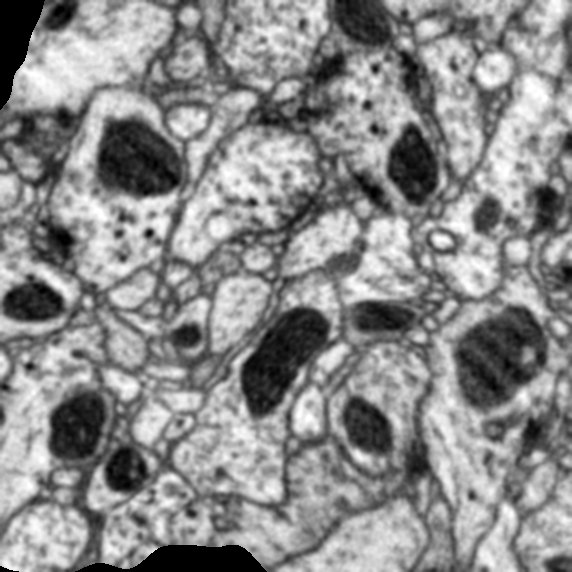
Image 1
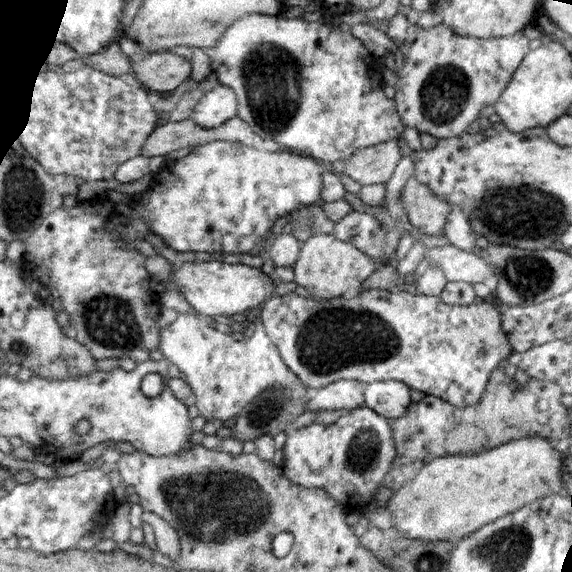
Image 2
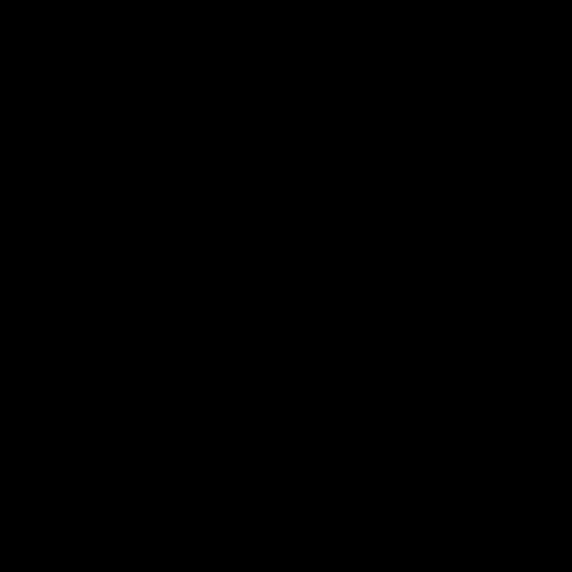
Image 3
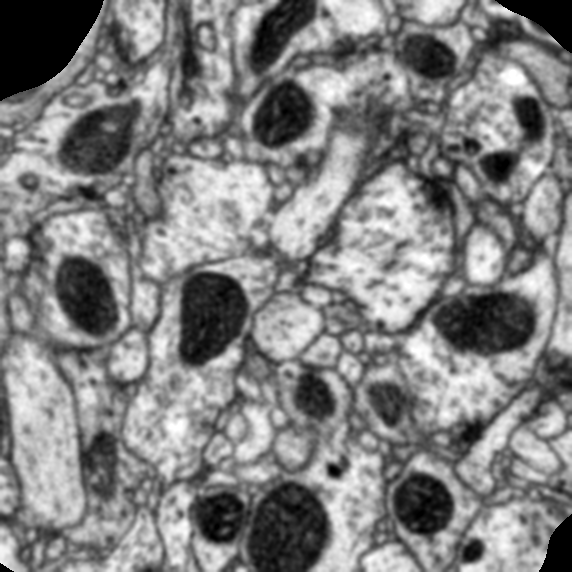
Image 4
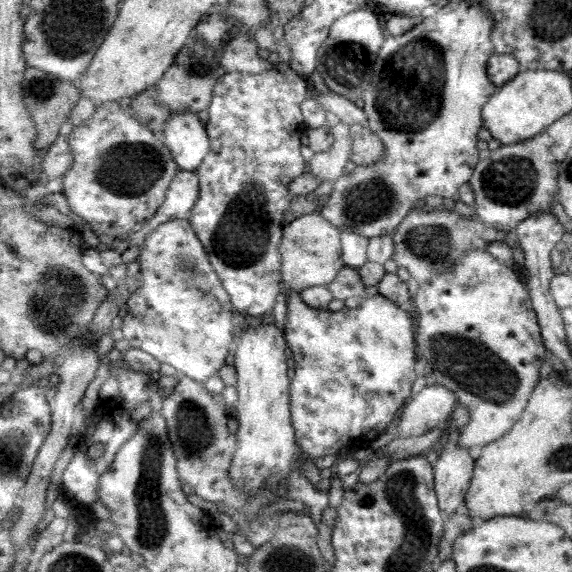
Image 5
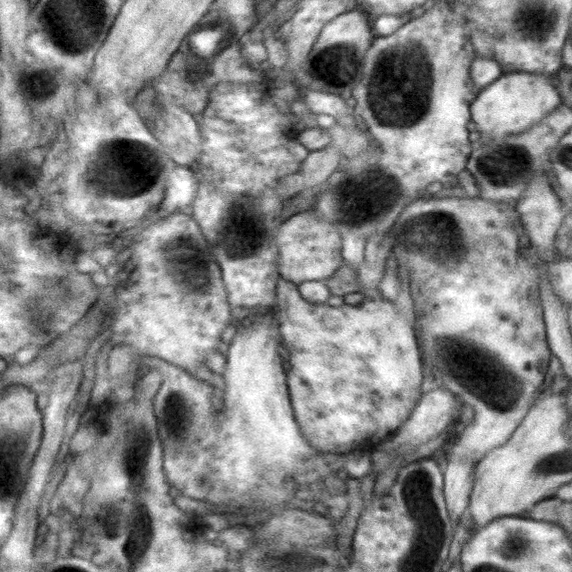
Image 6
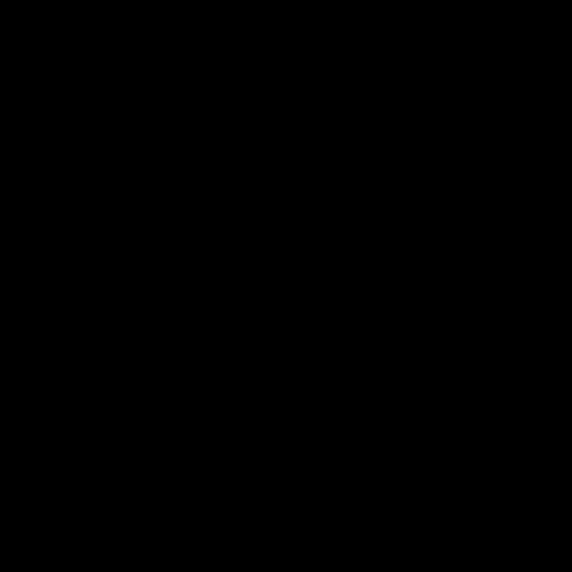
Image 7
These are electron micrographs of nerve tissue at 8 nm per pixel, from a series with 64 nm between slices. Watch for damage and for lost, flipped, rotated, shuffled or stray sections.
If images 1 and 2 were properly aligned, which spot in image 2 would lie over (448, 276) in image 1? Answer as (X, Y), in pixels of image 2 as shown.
(185, 416)

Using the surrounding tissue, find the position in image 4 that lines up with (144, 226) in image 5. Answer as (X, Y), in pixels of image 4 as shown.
(122, 247)

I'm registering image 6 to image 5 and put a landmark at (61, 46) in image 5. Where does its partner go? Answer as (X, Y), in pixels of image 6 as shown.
(68, 36)

